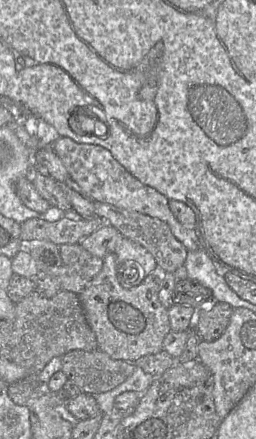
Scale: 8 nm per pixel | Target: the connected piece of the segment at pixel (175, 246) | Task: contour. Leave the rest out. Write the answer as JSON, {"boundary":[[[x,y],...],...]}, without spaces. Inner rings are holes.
{"boundary":[[[95,202],[94,206],[95,217],[103,220],[105,224],[113,226],[123,237],[144,247],[154,257],[157,268],[160,268],[163,272],[173,274],[179,267],[184,265],[188,250],[175,238],[166,222],[106,203]]]}

